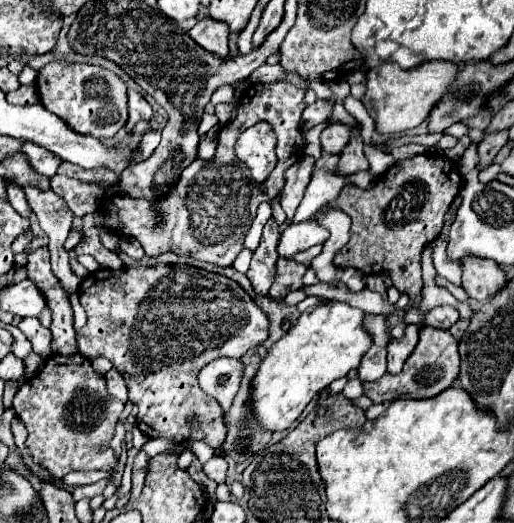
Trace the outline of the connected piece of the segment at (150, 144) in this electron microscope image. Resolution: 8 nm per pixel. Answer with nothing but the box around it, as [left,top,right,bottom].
[132,130,160,164]

